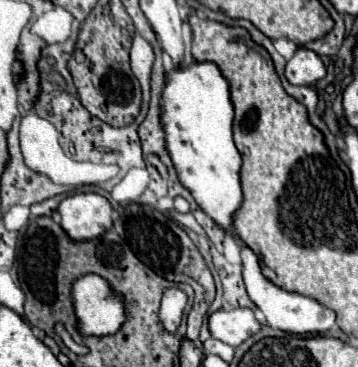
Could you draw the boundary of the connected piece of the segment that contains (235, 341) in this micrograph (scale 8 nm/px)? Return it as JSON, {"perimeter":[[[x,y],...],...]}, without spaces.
{"perimeter":[[[233,308],[233,310],[217,310],[209,318],[209,330],[211,336],[237,348],[247,338],[257,334],[261,330],[261,324],[257,322],[251,308]]]}

